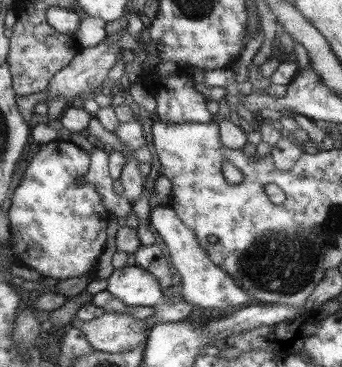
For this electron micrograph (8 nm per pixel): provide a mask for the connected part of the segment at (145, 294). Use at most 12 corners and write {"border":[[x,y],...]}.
{"border":[[135,265],[115,269],[104,289],[125,306],[157,305],[156,278]]}

